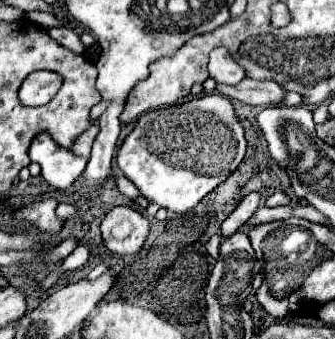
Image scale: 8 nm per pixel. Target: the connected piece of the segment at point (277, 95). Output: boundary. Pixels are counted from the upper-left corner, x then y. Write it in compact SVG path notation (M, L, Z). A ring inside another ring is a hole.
M243 78L243 82L235 86L217 84L217 92L231 100L239 100L253 106L281 104L287 94L283 92L283 86L279 86L275 80L253 80L253 78Z

